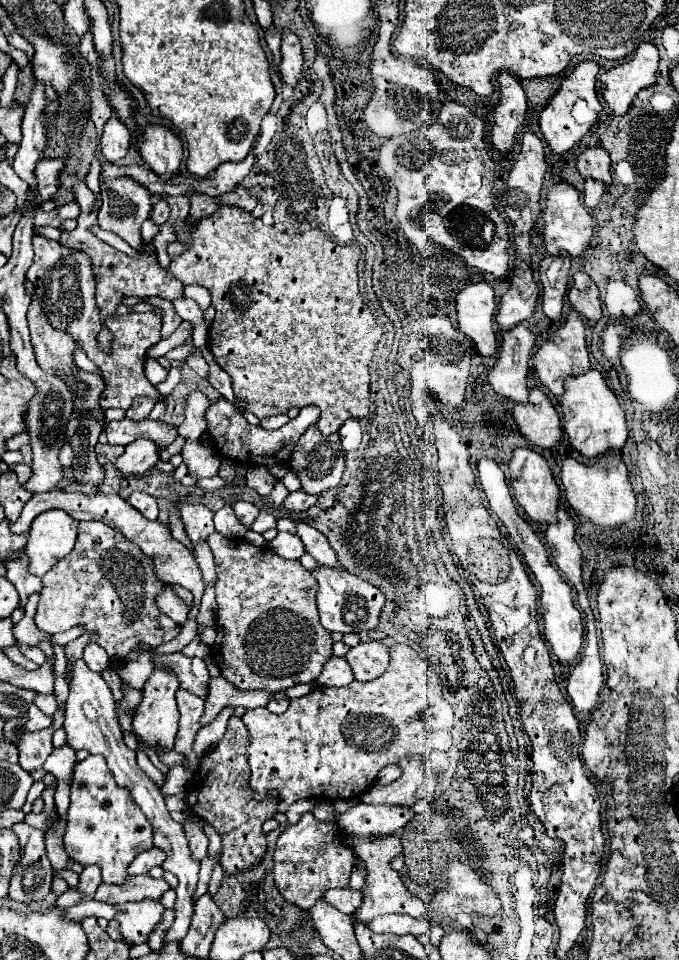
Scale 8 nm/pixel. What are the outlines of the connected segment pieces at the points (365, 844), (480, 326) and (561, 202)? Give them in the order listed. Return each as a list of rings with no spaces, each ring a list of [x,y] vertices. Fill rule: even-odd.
[[[397,834],[393,836],[385,836],[385,838],[375,838],[375,840],[367,840],[367,838],[359,838],[359,836],[349,836],[351,842],[353,842],[353,850],[355,854],[365,860],[365,868],[367,868],[367,878],[365,878],[365,884],[361,888],[363,892],[363,904],[355,910],[355,918],[361,920],[363,924],[369,924],[373,918],[377,916],[383,916],[383,914],[395,914],[395,912],[403,912],[403,914],[409,914],[409,916],[415,916],[415,918],[421,918],[425,916],[425,906],[417,896],[413,896],[405,884],[401,882],[399,874],[391,868],[391,860],[401,854],[401,840]]]
[[[487,282],[467,284],[455,298],[457,324],[463,334],[467,334],[481,356],[493,356],[497,350],[497,338],[493,330],[495,296]]]
[[[565,180],[551,186],[547,190],[545,198],[545,210],[543,210],[543,242],[545,250],[551,256],[557,256],[559,252],[567,252],[569,256],[581,256],[583,250],[589,246],[591,234],[593,234],[593,218],[585,210],[579,192]]]

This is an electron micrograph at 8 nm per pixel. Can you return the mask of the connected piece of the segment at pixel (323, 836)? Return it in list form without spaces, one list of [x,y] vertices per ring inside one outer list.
[[[335,800],[336,819],[333,822],[321,822],[311,812],[303,814],[301,820],[293,826],[287,826],[275,848],[275,886],[285,898],[285,902],[309,910],[329,888],[345,888],[353,870],[355,854],[349,846],[343,844],[343,834],[339,832],[337,820],[343,812],[349,810],[347,800]]]

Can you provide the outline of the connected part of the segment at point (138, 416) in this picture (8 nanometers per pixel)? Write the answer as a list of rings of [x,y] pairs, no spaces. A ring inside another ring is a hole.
[[[137,397],[133,400],[131,404],[131,408],[127,410],[127,418],[131,418],[131,420],[145,420],[147,416],[149,416],[149,412],[153,410],[153,406],[155,406],[155,400],[150,400],[146,397]]]

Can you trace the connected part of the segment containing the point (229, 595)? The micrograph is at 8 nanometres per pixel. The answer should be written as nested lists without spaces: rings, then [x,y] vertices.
[[[213,532],[207,544],[215,556],[217,570],[217,640],[211,648],[213,660],[221,668],[221,676],[229,680],[237,690],[265,690],[281,692],[295,684],[315,682],[323,664],[331,658],[331,632],[319,622],[315,604],[317,580],[297,560],[285,560],[267,546],[251,546],[245,540],[231,540]]]

